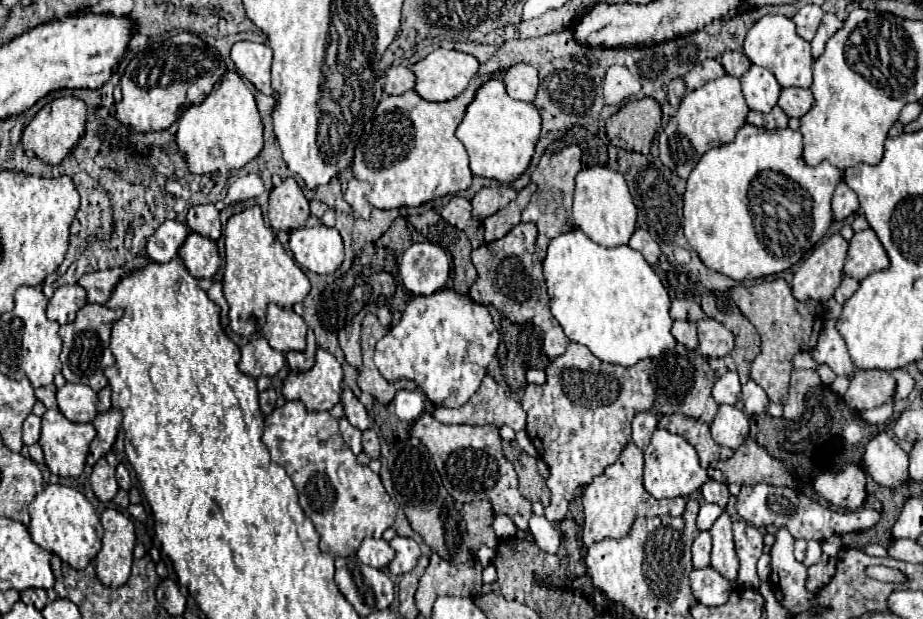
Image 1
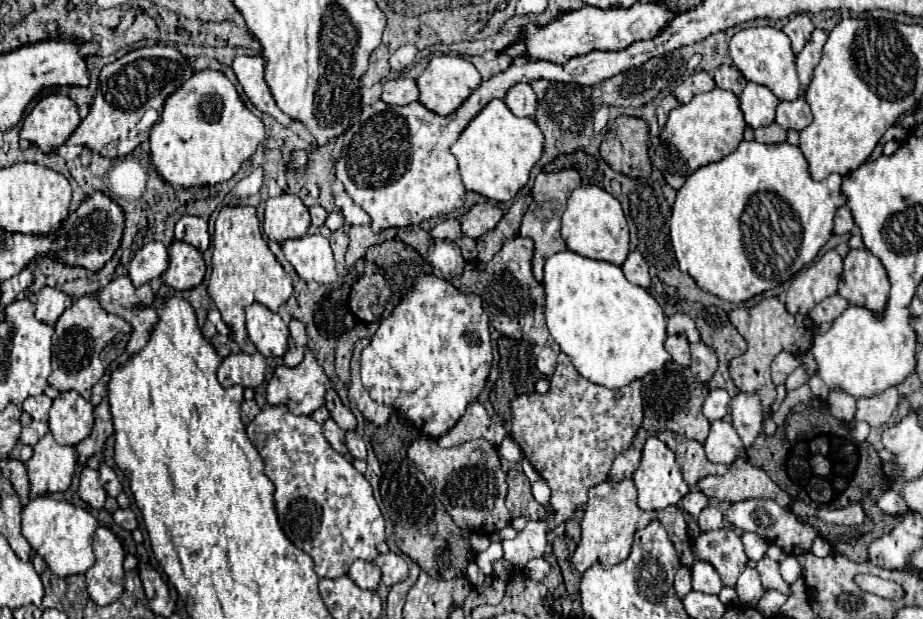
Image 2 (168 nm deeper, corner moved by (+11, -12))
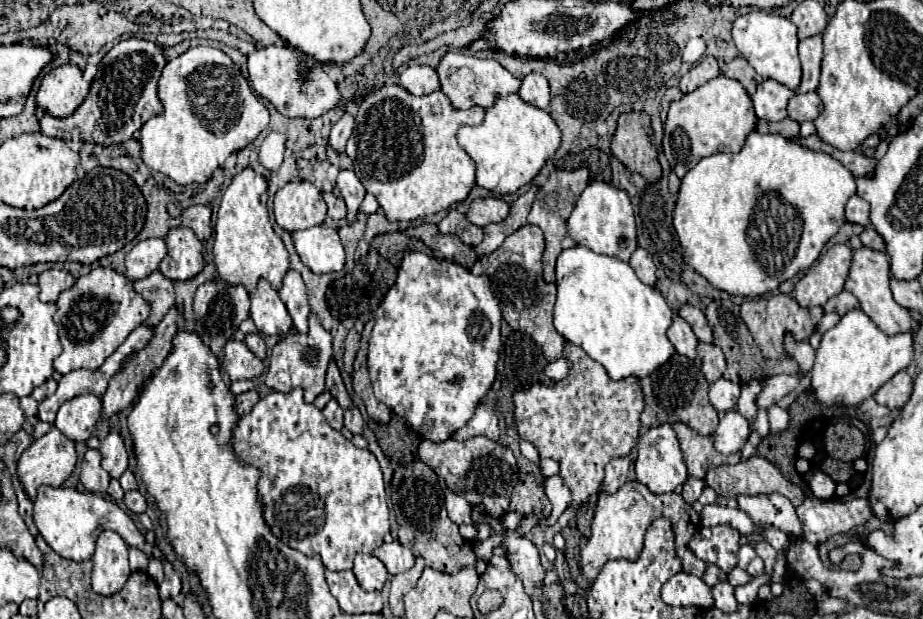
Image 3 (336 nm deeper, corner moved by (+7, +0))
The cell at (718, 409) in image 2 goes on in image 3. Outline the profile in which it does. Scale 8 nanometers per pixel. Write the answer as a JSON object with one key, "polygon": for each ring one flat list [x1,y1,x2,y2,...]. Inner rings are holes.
{"polygon":[[718,379,716,383,710,385,710,403,714,405,716,411,734,409,738,397,740,397,740,385,728,379]]}

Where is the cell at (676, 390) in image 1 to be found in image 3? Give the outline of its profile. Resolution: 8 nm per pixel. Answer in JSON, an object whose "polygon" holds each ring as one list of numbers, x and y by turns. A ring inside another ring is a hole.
{"polygon":[[672,355,660,369,652,373,652,377,640,379,640,389,644,395,644,411,640,415,640,423,646,427,658,427,664,423,684,423,698,431,700,435,714,435,718,427,718,413,708,401,708,381,702,371,694,365,694,361]]}

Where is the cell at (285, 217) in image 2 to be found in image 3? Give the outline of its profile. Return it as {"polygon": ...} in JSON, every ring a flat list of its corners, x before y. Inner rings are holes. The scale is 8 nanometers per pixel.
{"polygon":[[290,181,274,197,274,219,286,231,308,229,324,223,326,203,310,181]]}

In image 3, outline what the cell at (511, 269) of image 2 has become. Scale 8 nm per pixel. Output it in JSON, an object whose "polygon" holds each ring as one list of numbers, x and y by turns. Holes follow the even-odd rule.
{"polygon":[[524,225,514,231,506,241,490,255,484,255,470,269,474,275,488,275,492,281,492,293,500,301,504,321,522,333,534,337,534,341,542,347,542,353,548,361,556,361,562,357,562,349,566,339,552,325,552,309,556,301,556,287,542,279,542,251,544,251,544,235,538,225]]}

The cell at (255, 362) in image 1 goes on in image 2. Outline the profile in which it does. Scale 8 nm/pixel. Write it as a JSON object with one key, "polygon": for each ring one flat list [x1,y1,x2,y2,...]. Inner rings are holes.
{"polygon":[[260,353,228,355,218,369,218,379,224,387,242,385,256,389,258,385,262,385,264,377,266,377,266,359]]}

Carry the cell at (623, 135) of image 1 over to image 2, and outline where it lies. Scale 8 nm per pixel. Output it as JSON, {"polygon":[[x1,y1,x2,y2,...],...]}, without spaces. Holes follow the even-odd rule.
{"polygon":[[620,115,608,129,602,145,602,159,618,173,628,177,648,177,648,125,640,117]]}

